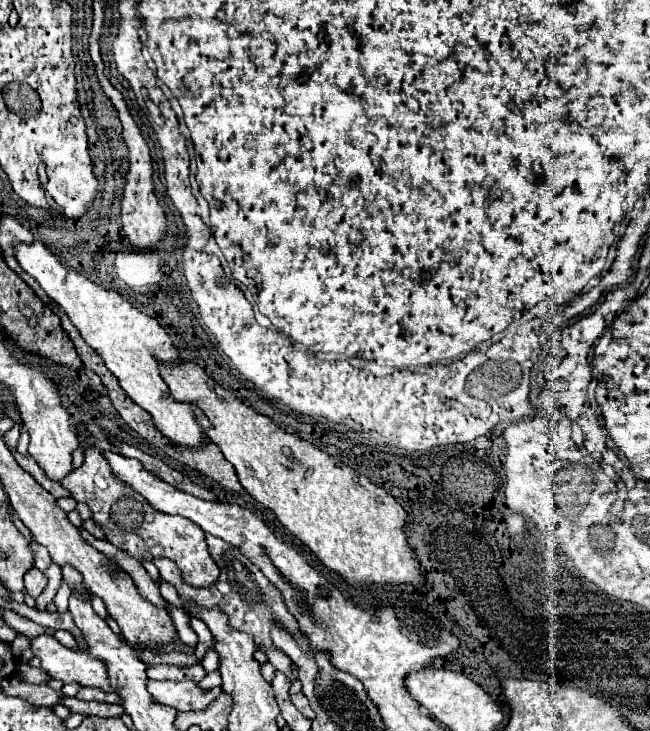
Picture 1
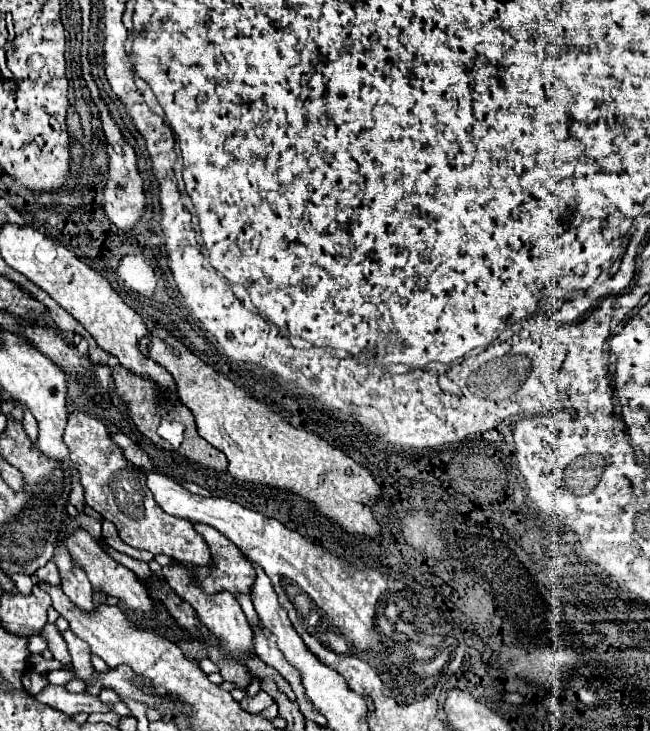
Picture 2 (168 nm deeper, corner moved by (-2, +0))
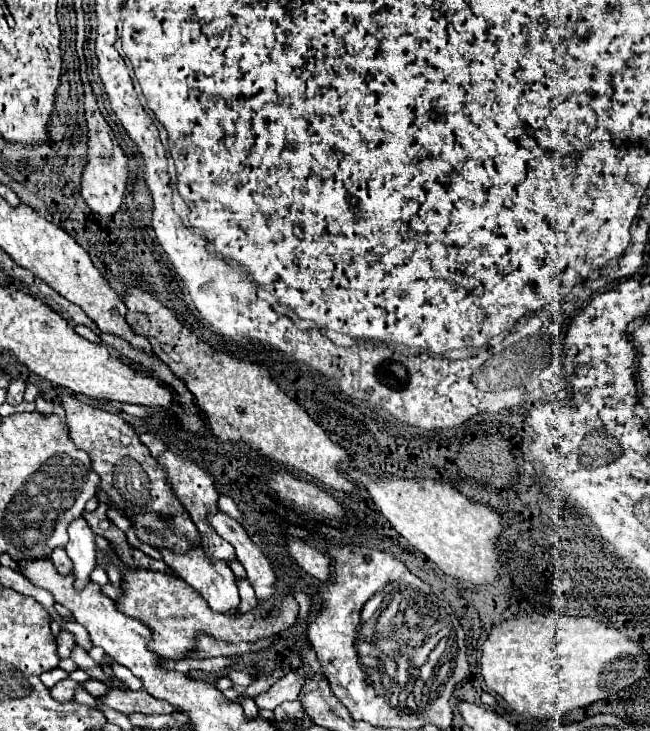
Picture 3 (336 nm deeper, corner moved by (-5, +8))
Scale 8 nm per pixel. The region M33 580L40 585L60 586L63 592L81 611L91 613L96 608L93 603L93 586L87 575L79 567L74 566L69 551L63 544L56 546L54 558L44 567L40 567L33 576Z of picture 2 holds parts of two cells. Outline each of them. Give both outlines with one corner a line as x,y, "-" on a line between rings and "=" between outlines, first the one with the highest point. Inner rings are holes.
63,544
56,546
53,560
60,571
62,578
60,587
62,587
65,595
76,607
80,607
81,611
93,612
96,608
93,603
93,586
84,571
74,566
69,551
=
53,559
49,560
44,567
40,567
31,577
37,585
40,585
40,583
45,583
49,586
60,586
60,584
62,584
60,571
58,570

